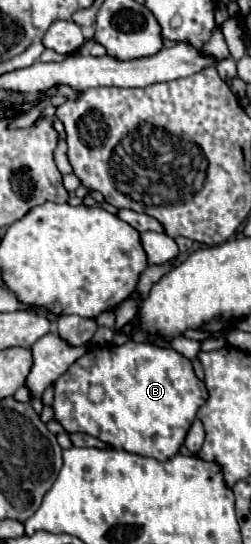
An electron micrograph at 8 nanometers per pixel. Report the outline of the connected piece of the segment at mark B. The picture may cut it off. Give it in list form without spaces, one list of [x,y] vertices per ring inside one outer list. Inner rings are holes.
[[[128,341],[124,345],[88,347],[88,351],[78,361],[74,361],[74,365],[70,365],[70,369],[60,379],[56,379],[52,409],[54,409],[54,419],[68,433],[76,433],[76,431],[88,433],[116,449],[150,455],[160,461],[166,461],[178,453],[196,417],[196,411],[200,409],[200,405],[206,403],[206,397],[208,397],[206,385],[196,377],[190,359],[186,359],[172,347]],[[92,385],[102,387],[102,395],[98,399],[88,397]]]

